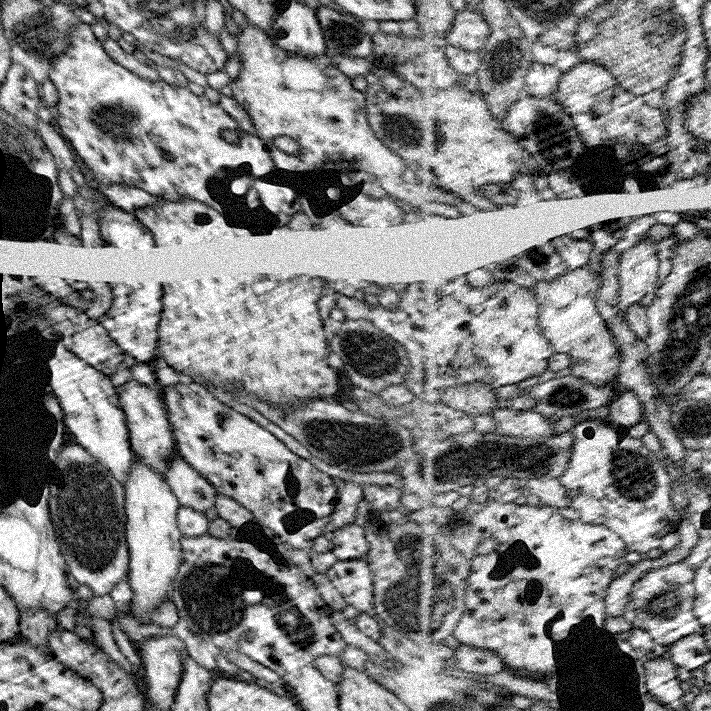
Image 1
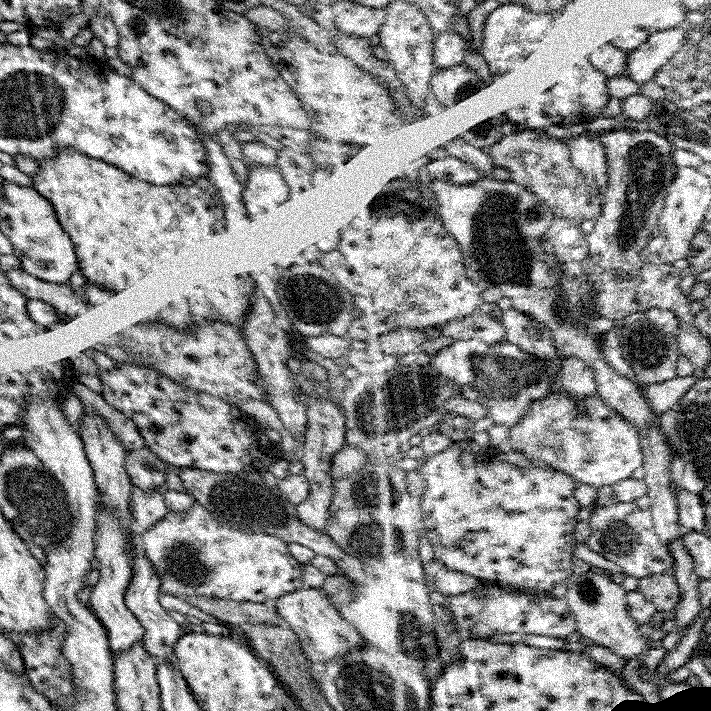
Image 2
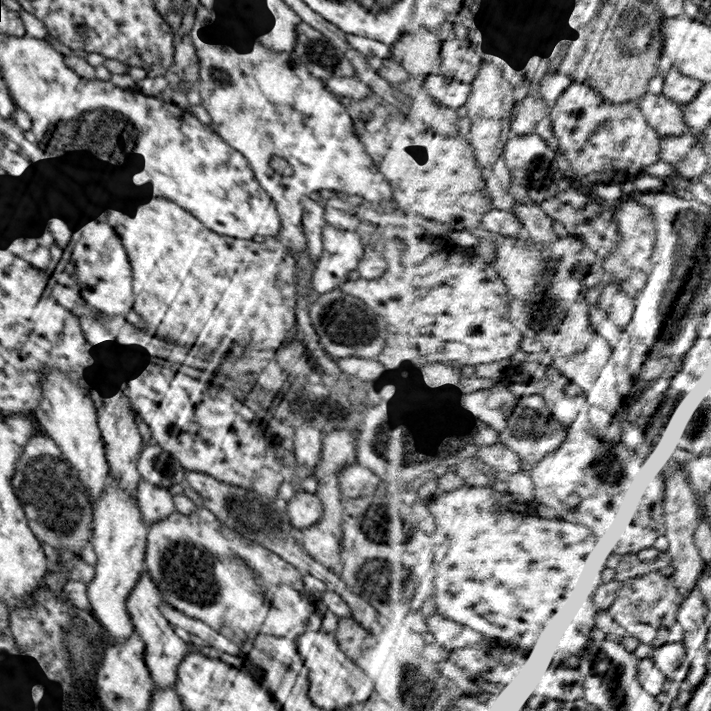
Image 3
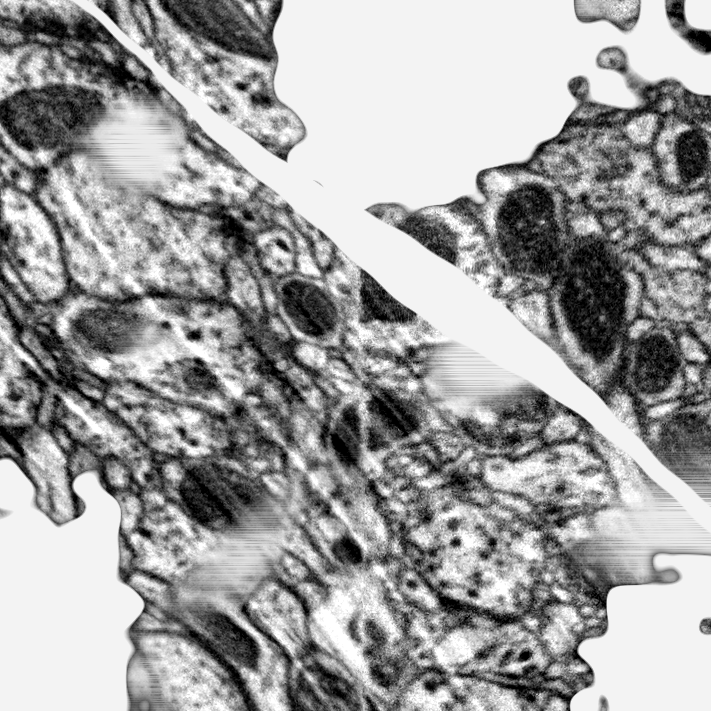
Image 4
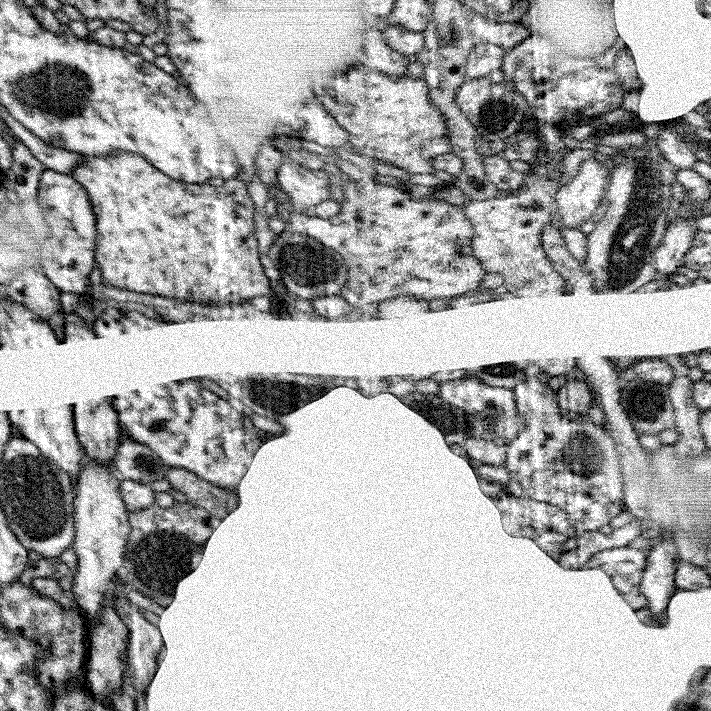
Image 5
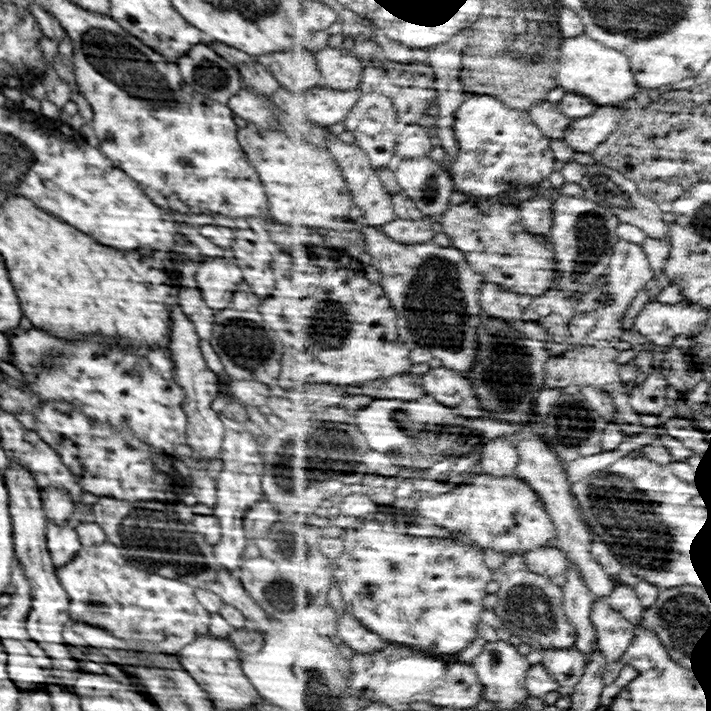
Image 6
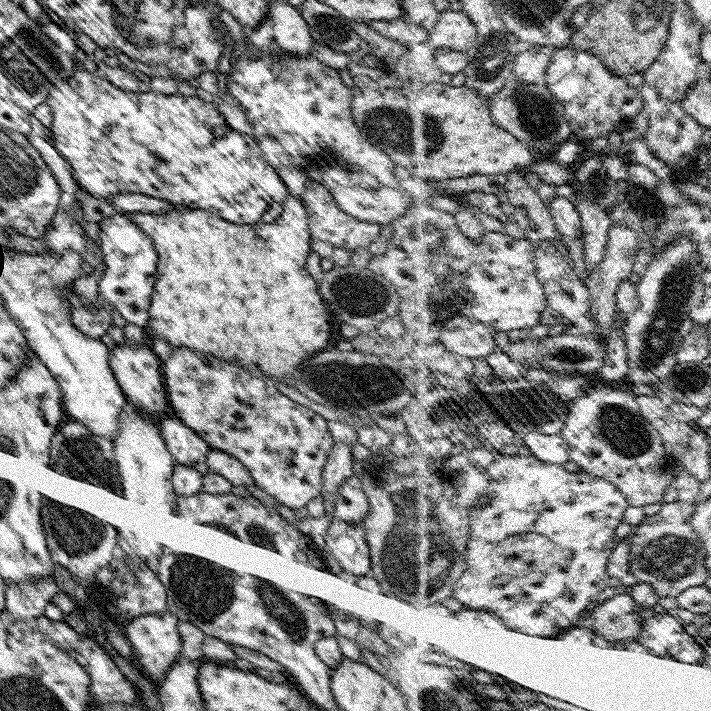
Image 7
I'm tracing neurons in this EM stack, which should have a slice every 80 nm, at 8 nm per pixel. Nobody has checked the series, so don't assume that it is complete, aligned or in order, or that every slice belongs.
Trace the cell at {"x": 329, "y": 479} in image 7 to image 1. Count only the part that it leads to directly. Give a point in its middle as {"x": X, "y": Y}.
{"x": 349, "y": 496}

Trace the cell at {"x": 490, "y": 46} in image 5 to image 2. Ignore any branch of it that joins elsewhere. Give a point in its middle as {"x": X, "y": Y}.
{"x": 452, "y": 49}

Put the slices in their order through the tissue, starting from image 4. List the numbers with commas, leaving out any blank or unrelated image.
4, 6, 2, 3, 5, 1, 7

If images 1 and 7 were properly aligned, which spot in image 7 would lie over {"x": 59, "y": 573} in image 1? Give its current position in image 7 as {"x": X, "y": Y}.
{"x": 46, "y": 563}

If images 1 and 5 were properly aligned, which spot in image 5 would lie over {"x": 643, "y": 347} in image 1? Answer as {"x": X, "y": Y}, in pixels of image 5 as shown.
{"x": 582, "y": 273}

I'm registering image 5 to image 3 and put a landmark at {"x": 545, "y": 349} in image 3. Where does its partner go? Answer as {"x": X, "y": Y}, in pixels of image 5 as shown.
{"x": 505, "y": 282}

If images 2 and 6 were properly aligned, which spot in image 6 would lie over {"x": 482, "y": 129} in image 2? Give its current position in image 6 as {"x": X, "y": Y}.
{"x": 430, "y": 196}

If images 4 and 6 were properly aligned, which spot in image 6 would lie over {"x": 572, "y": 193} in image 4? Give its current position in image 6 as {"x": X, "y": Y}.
{"x": 478, "y": 268}

